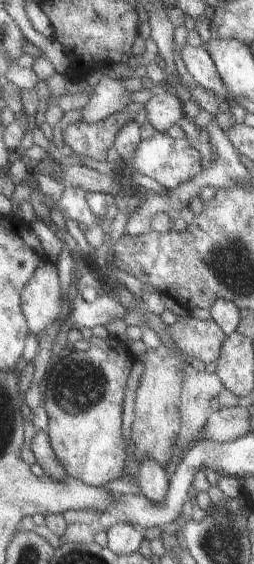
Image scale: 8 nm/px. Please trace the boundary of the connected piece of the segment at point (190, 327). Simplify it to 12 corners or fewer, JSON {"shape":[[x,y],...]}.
{"shape":[[180,318],[169,333],[187,356],[220,359],[229,336],[215,319]]}

